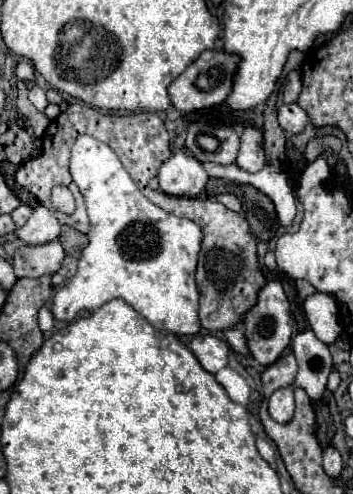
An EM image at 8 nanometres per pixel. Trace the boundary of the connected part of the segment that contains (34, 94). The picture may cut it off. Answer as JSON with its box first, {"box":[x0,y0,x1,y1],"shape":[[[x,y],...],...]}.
{"box":[29,84,49,112],"shape":[[[37,84],[31,86],[31,90],[29,90],[29,100],[31,100],[31,102],[37,102],[37,110],[39,110],[39,112],[43,112],[45,106],[49,104],[47,98],[45,98],[45,90],[43,90],[41,86],[37,86]]]}

